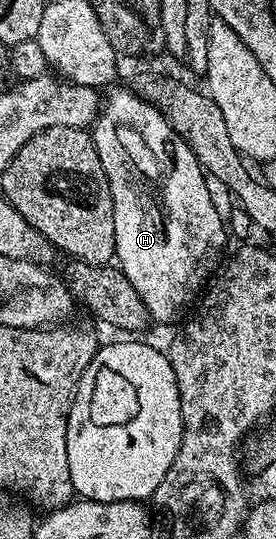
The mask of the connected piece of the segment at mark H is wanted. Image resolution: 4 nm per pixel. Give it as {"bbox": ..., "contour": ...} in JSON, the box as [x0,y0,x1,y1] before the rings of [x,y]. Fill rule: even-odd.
{"bbox":[91,88,227,324],"contour":[[[116,88],[112,89],[114,92],[109,97],[107,95],[104,97],[103,107],[91,128],[93,145],[99,154],[99,162],[103,162],[103,170],[107,174],[107,182],[111,186],[111,198],[115,202],[115,250],[117,251],[115,260],[121,273],[127,278],[127,282],[131,282],[131,286],[135,286],[135,290],[139,293],[139,298],[143,298],[143,306],[147,306],[152,321],[157,323],[158,320],[161,324],[173,324],[176,320],[181,322],[186,319],[187,313],[194,307],[198,297],[202,295],[207,281],[218,271],[217,259],[220,258],[221,251],[225,248],[227,224],[226,221],[219,218],[219,213],[215,210],[214,203],[211,202],[211,197],[207,192],[207,182],[205,181],[207,173],[201,167],[196,154],[189,148],[184,137],[172,128],[165,114],[156,104],[145,100],[136,91],[128,92],[125,88]]]}

